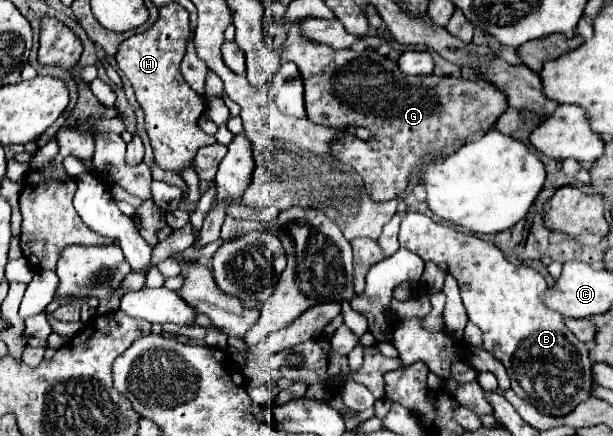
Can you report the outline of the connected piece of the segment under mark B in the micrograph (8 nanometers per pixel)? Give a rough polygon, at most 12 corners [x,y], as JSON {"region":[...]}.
{"region":[[420,212],[400,246],[448,266],[484,348],[540,414],[590,398],[548,284]]}

